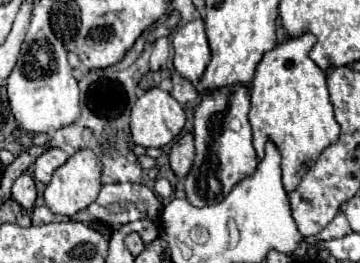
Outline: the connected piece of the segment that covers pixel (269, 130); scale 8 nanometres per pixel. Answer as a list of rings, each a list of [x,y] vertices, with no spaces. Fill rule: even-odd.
[[[308,31],[298,37],[286,37],[272,51],[264,53],[250,87],[252,107],[248,121],[254,131],[256,155],[258,159],[264,155],[266,141],[276,143],[282,155],[282,181],[288,193],[300,183],[306,165],[316,161],[316,157],[340,135],[324,71],[308,57],[314,43],[316,37]]]

